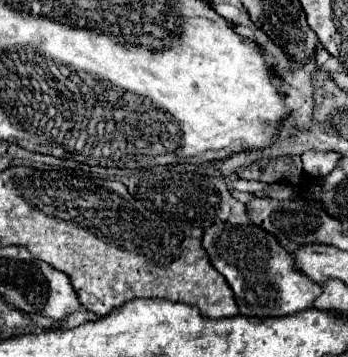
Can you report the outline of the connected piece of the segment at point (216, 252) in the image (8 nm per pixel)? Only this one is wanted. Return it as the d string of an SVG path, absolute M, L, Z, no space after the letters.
M225 223L211 225L203 235L203 249L207 251L211 265L225 277L229 283L239 315L245 317L285 317L299 311L311 309L313 301L321 295L321 285L315 285L311 279L303 277L295 269L293 257L285 251L273 235L255 227L255 225L231 225Z

